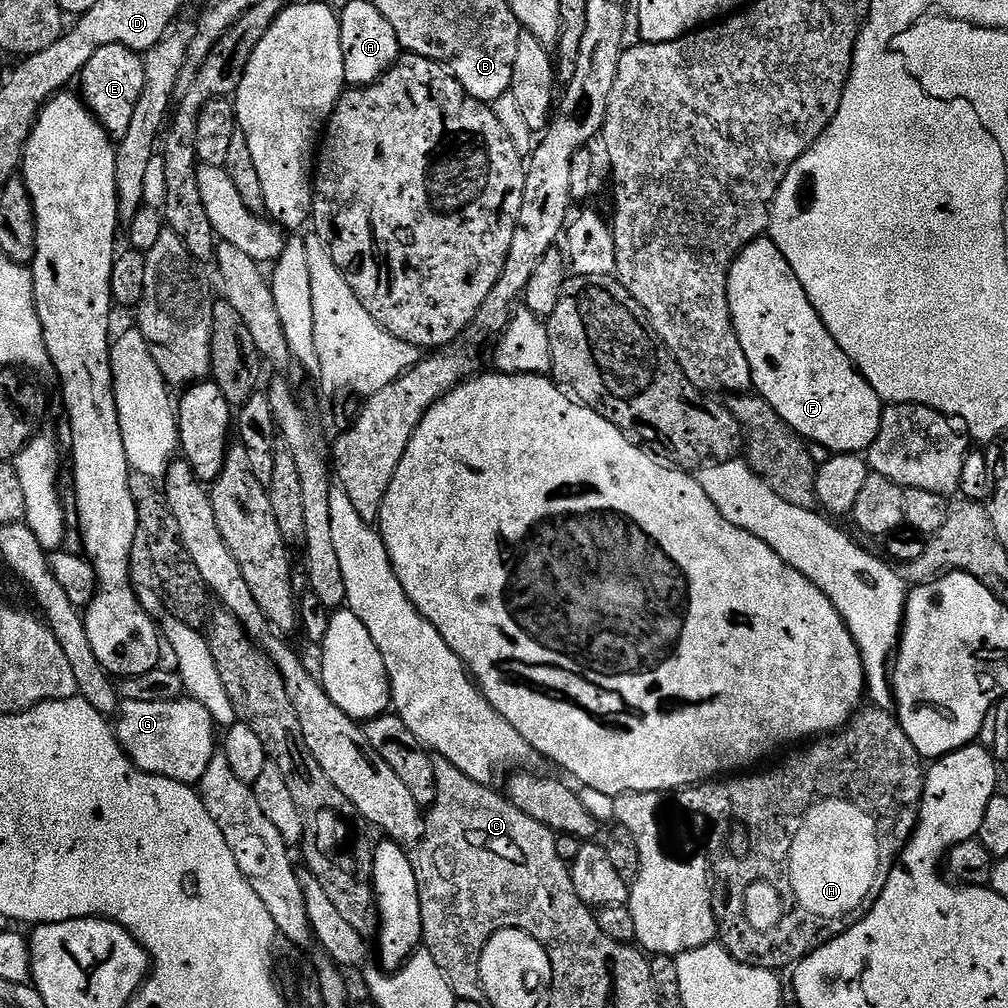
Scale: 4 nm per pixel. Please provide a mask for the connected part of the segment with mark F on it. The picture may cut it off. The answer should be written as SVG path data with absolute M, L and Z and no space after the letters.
M771 238L755 240L753 244L748 244L740 252L740 257L732 263L732 270L728 275L728 297L730 298L730 314L734 322L734 330L738 334L738 342L742 342L742 350L746 350L746 359L752 371L752 388L758 395L766 402L770 402L770 406L774 406L776 413L804 440L820 443L831 454L867 453L869 446L878 438L878 430L886 405L878 398L878 394L874 394L874 386L870 386L870 382L866 382L866 378L854 367L852 360L842 350L842 346L838 346L838 342L834 342L830 330L824 328L824 323L817 317L814 306L809 304L806 298L806 290L800 288L798 274L794 274L790 270L790 266L784 263L782 250L776 248L776 244Z

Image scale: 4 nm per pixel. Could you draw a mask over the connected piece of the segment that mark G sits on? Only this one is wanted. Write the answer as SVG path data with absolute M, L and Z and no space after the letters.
M193 698L170 702L123 701L114 720L114 731L134 766L183 784L199 785L206 766L210 766L210 758L218 752L218 727L206 707Z

